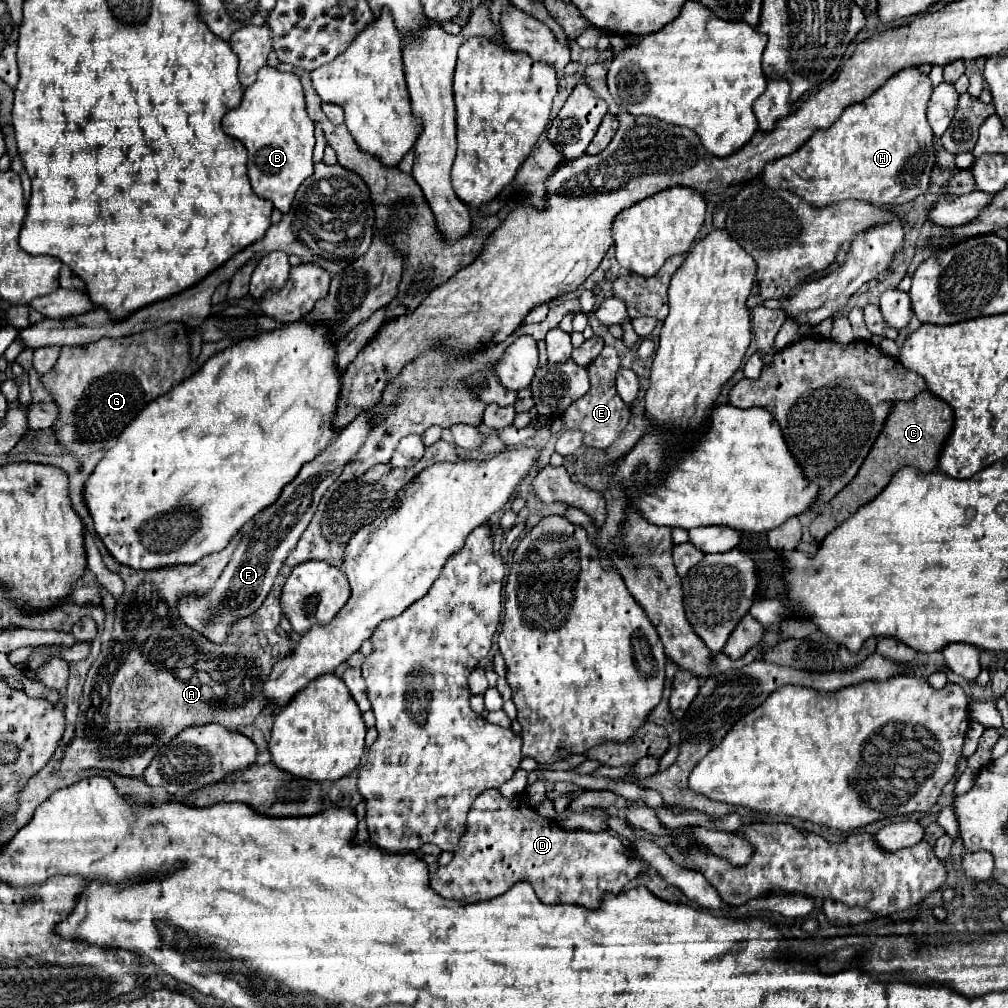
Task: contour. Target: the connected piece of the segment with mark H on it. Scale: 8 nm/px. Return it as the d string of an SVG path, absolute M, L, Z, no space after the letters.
M918 69L900 71L900 75L894 75L892 79L888 79L888 83L884 83L884 87L880 87L880 91L874 91L864 103L854 103L852 107L846 107L844 113L840 115L840 119L832 127L816 131L798 151L794 151L788 157L780 157L780 159L774 159L772 163L766 163L766 167L762 171L762 183L770 189L792 189L798 197L802 197L806 203L810 203L814 207L824 207L824 205L840 203L846 199L862 199L862 201L870 201L874 205L894 205L894 207L914 201L918 195L926 193L928 183L930 183L930 171L934 169L934 135L932 135L932 129L926 119L926 103L928 103L930 95L932 95L932 83L926 75L922 75Z

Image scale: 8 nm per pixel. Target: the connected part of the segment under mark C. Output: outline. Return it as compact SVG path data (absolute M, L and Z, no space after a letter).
M928 389L922 391L914 401L894 403L888 419L884 421L880 435L876 437L876 443L872 445L872 451L868 453L868 459L862 463L856 479L852 479L852 483L848 483L848 487L844 487L844 491L840 491L840 495L836 495L836 499L832 499L828 505L824 505L818 513L818 517L812 521L812 525L810 525L812 537L820 543L832 529L836 529L840 523L844 523L850 515L854 515L860 505L874 499L884 489L884 485L888 483L888 479L900 465L910 465L920 471L934 471L942 443L948 437L948 431L952 429L952 421L954 421L954 417L952 417L952 409L948 407L948 403L934 397Z

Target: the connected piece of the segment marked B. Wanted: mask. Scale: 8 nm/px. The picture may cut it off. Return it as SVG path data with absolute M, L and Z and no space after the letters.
M262 67L256 83L244 91L242 105L224 115L222 127L244 143L248 151L248 177L256 195L270 199L278 211L286 213L298 187L314 173L314 123L306 113L298 75Z

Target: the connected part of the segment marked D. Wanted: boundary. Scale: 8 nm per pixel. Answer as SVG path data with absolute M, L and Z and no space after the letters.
M498 789L484 791L468 813L468 829L460 839L452 861L432 873L430 885L444 899L476 903L506 893L514 883L532 883L536 895L544 903L576 903L596 907L604 893L620 893L624 885L640 875L640 863L630 855L624 841L611 831L562 831L554 821L538 815L530 803L520 799L506 799Z

